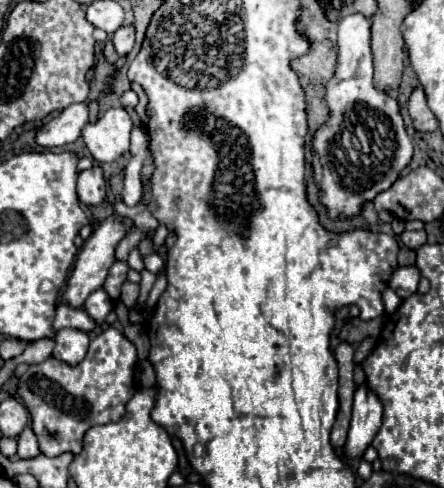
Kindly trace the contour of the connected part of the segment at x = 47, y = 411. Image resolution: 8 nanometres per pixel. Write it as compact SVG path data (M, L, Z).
M106 328L90 342L88 354L78 366L56 358L28 366L16 382L16 392L32 416L30 428L36 432L42 454L60 456L72 452L76 456L82 452L82 438L88 428L122 420L126 402L136 392L136 362L136 346L120 330Z

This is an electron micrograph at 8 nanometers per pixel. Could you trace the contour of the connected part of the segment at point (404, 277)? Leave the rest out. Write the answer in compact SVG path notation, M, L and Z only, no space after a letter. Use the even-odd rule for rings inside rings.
M406 266L406 268L398 268L390 280L390 288L402 298L406 300L408 296L412 296L418 288L418 280L420 280L420 270L416 266Z

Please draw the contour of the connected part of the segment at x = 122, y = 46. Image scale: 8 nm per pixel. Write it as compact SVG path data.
M128 24L128 26L122 26L120 30L114 32L112 36L112 42L114 42L114 48L120 56L126 56L132 46L134 46L134 40L136 40L136 28L134 24Z

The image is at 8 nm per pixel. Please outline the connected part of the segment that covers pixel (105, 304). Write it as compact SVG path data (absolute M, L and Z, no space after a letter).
M104 288L92 292L92 294L88 296L88 300L84 302L84 310L86 310L98 324L104 322L104 318L108 316L108 312L110 312L112 308L114 308L114 302L112 302L112 298L104 292Z

